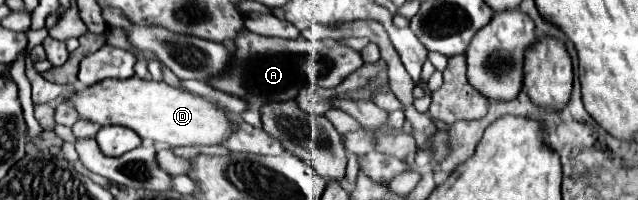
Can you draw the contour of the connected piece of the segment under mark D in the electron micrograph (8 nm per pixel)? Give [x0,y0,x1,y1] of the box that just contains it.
[69,78,229,146]

